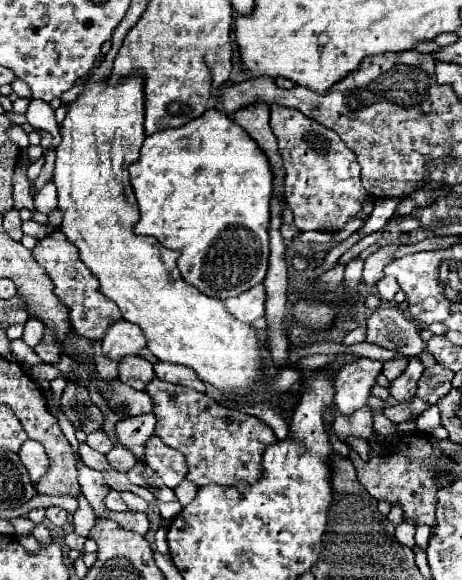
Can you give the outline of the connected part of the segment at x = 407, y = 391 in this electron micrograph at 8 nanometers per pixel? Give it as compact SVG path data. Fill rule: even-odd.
M413 357L413 359L409 361L407 371L391 383L389 393L391 393L395 399L399 399L399 401L409 401L409 399L413 399L415 393L417 393L417 381L419 381L419 377L423 375L423 371L425 371L425 367L423 367L421 359L419 359L419 357Z

